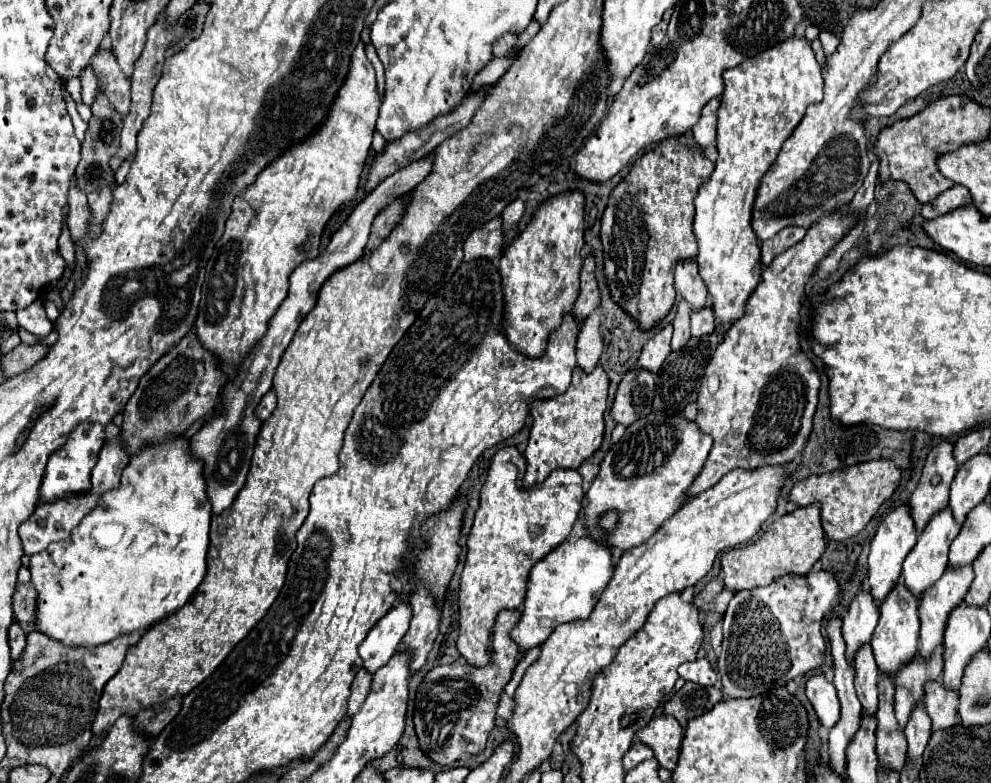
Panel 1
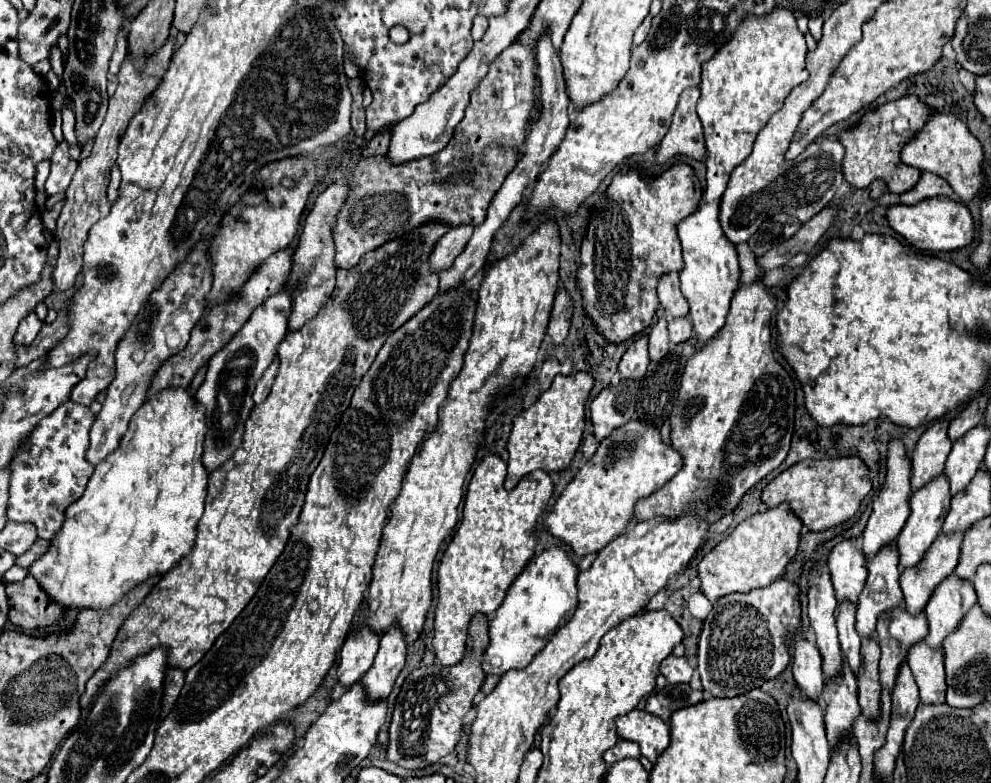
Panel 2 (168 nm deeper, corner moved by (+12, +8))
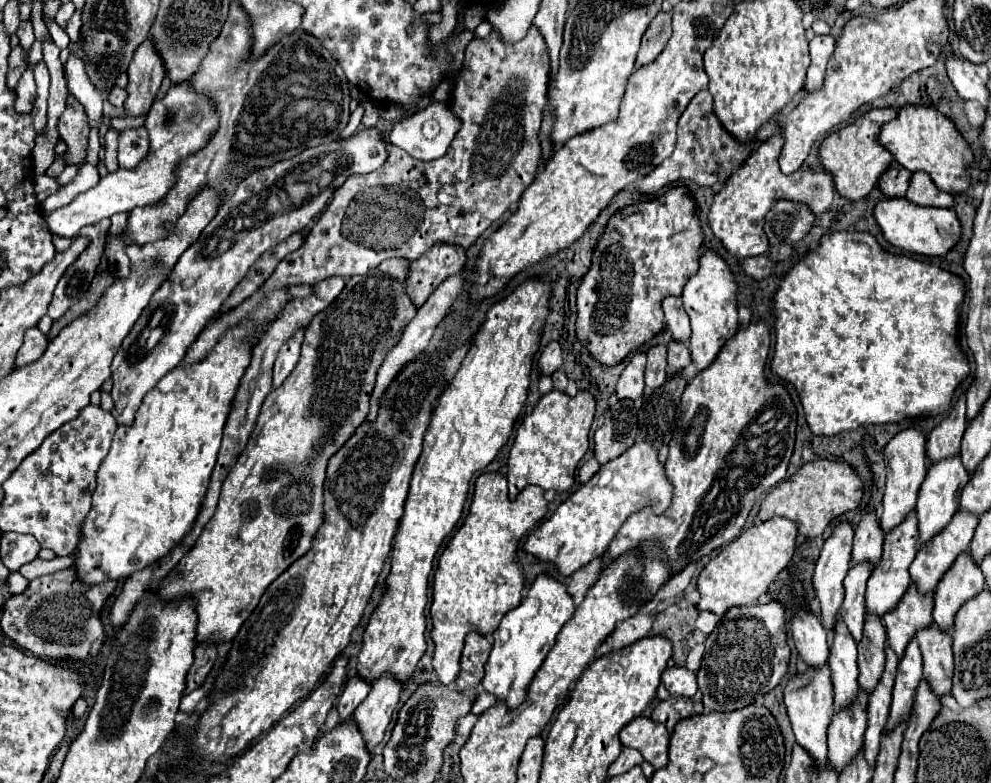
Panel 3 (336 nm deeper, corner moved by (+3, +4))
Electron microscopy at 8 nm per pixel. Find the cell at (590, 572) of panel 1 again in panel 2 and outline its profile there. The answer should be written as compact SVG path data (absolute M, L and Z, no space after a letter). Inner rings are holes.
M552 547L536 555L510 585L504 603L490 619L490 645L484 651L482 669L486 675L504 675L510 669L524 669L548 643L554 631L570 621L578 603L578 567L566 551Z

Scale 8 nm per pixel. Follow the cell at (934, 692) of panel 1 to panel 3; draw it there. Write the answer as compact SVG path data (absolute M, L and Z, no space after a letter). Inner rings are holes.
M927 627L925 631L917 633L915 639L919 641L923 653L923 673L931 691L939 697L949 695L954 673L951 635L939 633L935 627Z

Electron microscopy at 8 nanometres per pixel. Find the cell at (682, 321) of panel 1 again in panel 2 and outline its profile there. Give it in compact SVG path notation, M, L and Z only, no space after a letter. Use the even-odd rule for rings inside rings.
M658 319L658 323L648 333L648 353L650 361L660 361L670 351L670 339L666 329L666 319Z

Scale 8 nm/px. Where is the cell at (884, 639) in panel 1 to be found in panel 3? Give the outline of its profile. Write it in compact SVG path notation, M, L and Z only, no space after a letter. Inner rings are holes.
M909 513L907 519L897 525L893 531L889 531L885 535L885 543L883 543L883 557L879 561L879 565L873 569L869 581L867 581L867 593L865 593L865 607L867 613L883 617L889 609L895 609L895 605L903 599L905 591L911 585L911 577L909 577L909 565L913 563L915 555L917 555L917 539L919 539L919 531L917 531L917 521L915 521L915 513Z

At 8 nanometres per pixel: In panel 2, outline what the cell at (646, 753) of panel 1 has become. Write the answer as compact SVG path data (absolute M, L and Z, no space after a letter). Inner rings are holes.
M618 741L612 749L608 749L604 753L604 763L610 767L614 765L616 761L620 759L626 759L626 757L640 757L640 747L636 743L630 743L630 741Z

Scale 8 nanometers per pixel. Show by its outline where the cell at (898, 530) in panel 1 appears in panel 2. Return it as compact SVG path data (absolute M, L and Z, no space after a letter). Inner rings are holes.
M890 439L888 453L886 453L886 479L872 503L872 515L862 533L862 551L866 553L866 557L874 557L882 545L886 545L888 541L894 541L902 531L908 519L908 499L912 495L910 473L912 473L912 465L910 465L910 457L906 453L904 443L900 439Z

